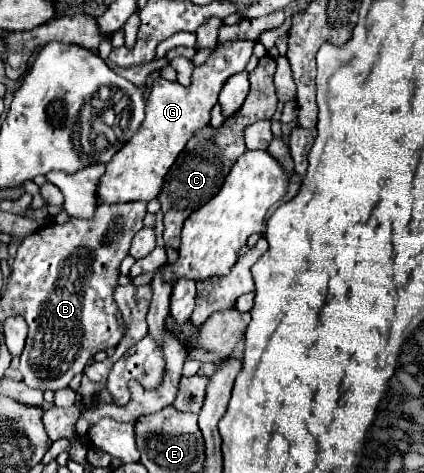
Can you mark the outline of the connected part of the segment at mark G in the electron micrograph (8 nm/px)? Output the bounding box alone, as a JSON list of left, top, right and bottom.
[98,40,252,204]

